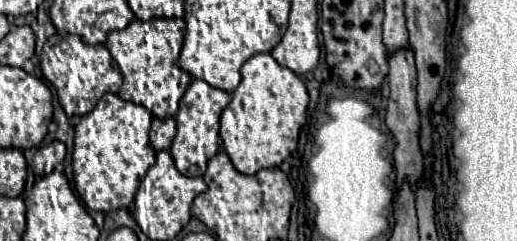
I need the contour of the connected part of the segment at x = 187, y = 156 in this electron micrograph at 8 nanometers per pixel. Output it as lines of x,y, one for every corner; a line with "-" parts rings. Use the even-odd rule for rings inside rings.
194,79
192,85
186,89
184,97
180,99
180,109
176,115
178,133
170,147
170,155
176,163
176,169
182,175
202,177
208,161
220,151
222,141
218,135
218,121
220,121
220,113
228,107
230,101
232,101
232,97
226,91
212,87
202,79

